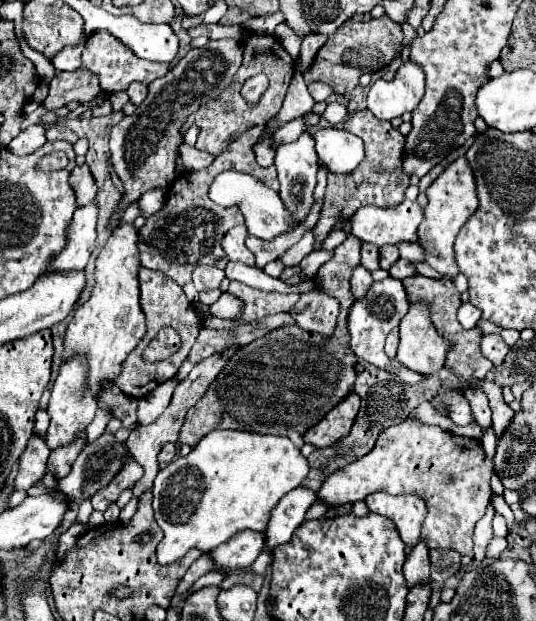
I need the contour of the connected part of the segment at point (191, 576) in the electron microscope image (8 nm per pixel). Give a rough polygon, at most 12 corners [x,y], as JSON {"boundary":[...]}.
{"boundary":[[211,554],[189,566],[177,592],[187,592],[201,576],[215,570]]}

